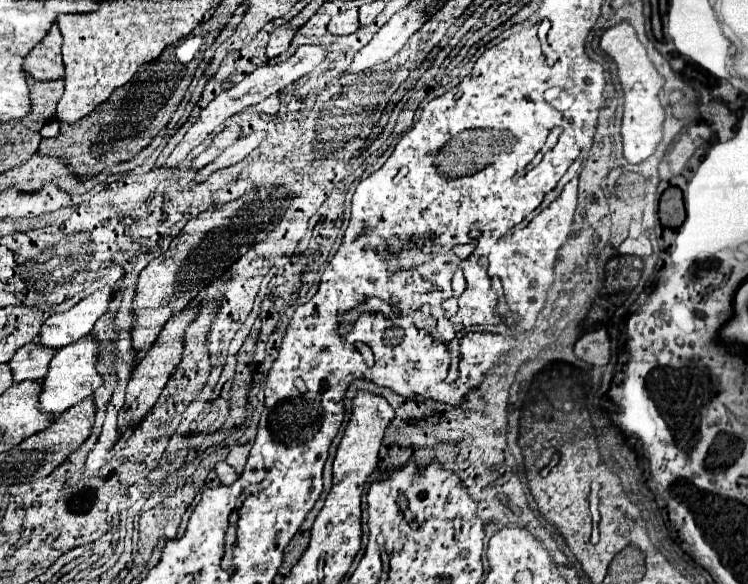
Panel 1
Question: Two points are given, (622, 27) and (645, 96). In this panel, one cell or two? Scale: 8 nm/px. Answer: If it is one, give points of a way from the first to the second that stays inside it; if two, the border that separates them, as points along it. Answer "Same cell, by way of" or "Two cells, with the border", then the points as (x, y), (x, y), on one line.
Same cell, by way of (650, 93)

